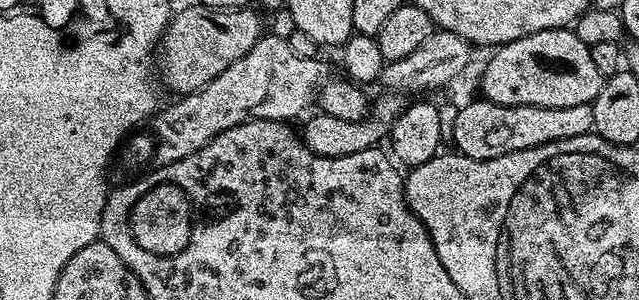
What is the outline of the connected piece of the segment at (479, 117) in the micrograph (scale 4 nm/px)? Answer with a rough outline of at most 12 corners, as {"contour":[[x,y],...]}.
{"contour":[[590,104],[454,115],[457,154],[491,159],[594,130]]}

